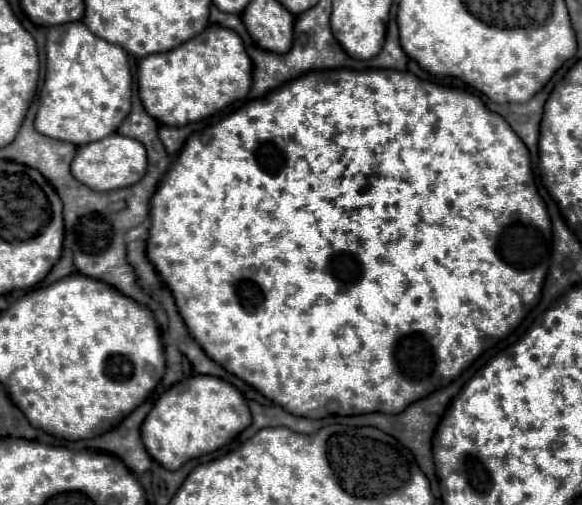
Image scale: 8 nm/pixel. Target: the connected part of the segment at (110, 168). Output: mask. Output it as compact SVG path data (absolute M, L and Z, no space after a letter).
M113 133L101 141L93 141L79 147L77 157L71 163L73 177L95 191L111 191L111 189L129 187L137 183L145 175L145 171L147 171L147 151L143 143L119 133Z

